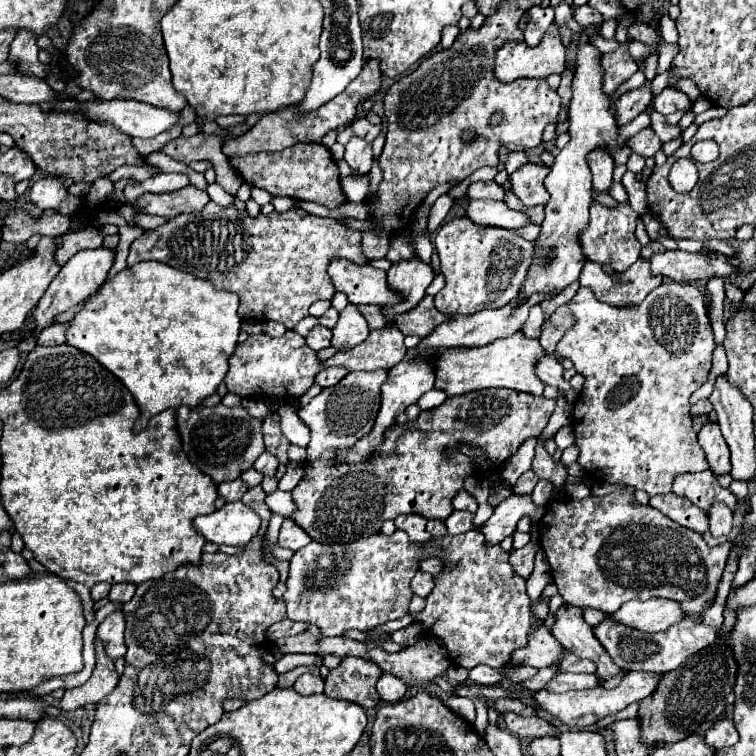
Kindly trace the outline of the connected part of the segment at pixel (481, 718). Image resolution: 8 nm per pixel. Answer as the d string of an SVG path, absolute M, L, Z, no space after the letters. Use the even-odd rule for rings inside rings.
M474 699L473 702L476 708L476 720L473 723L473 728L479 735L483 736L488 725L487 706L479 699Z

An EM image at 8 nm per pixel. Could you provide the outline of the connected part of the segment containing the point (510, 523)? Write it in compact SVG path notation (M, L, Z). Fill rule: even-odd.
M511 492L507 500L495 506L493 516L483 524L481 532L485 534L485 540L489 544L499 544L505 536L515 532L515 526L523 516L529 516L533 522L539 522L543 514L545 514L545 506L537 506L531 494Z

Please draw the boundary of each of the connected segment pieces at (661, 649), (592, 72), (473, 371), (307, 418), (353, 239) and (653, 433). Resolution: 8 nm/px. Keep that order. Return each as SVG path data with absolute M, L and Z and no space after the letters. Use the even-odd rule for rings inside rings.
M605 616L603 622L593 626L595 638L601 642L601 646L607 650L607 654L613 658L613 662L623 670L641 670L641 672L653 672L653 674L665 674L675 670L683 660L687 660L691 654L699 652L707 644L713 644L717 638L717 630L707 624L691 624L691 620L683 620L675 624L675 628L669 628L667 632L639 632L635 628L629 628L625 624L619 624L611 616Z
M589 26L581 32L577 40L577 58L575 58L575 76L573 76L573 98L569 106L569 144L557 154L555 164L551 166L545 188L549 190L551 198L545 206L545 220L541 224L541 234L535 240L535 262L531 264L531 272L527 274L527 280L521 288L525 296L531 296L533 292L561 292L565 286L575 282L583 270L583 264L587 262L579 234L589 226L589 206L593 202L593 190L591 190L591 170L587 164L587 154L605 148L611 156L615 156L619 150L627 148L627 140L619 142L619 126L615 124L613 112L611 112L611 98L603 92L603 66L601 66L601 52L597 46L591 44L591 36L599 34L595 26ZM553 246L553 258L549 264L543 262L541 248Z
M521 330L509 338L495 340L481 348L441 350L435 358L435 374L437 374L435 388L447 392L447 396L455 396L455 394L459 396L463 392L473 392L483 388L511 388L511 390L543 396L545 384L535 374L535 366L545 354L547 352L541 348L539 338L527 338L523 336Z
M387 370L349 372L333 388L321 390L307 406L299 408L299 418L311 428L311 442L307 446L307 464L313 464L325 450L349 448L371 430L379 412L379 388L387 380Z
M209 202L201 212L195 214L181 214L167 224L145 232L145 236L137 238L129 248L127 266L133 266L143 260L159 260L169 264L177 270L189 272L197 278L209 280L213 286L219 284L221 288L235 292L241 298L239 318L241 320L275 320L285 328L293 328L307 316L307 308L315 300L333 298L335 288L331 278L327 276L327 264L335 258L347 258L357 264L365 264L359 252L359 232L343 226L335 218L321 218L307 214L301 208L291 208L289 212L273 212L271 216L259 214L251 218L247 212L239 212L237 208L223 208L215 202Z
M663 282L661 286L657 286L641 304L637 306L611 306L611 304L603 304L595 298L595 294L591 292L591 288L579 288L577 294L567 302L567 308L571 310L571 314L575 316L575 324L567 330L564 336L556 345L556 353L558 356L569 358L573 366L579 374L583 374L585 386L581 390L579 396L579 404L575 404L573 408L573 424L575 424L575 446L579 450L579 464L583 466L583 470L599 480L593 482L609 482L609 484L623 484L623 486L633 486L635 490L645 490L649 496L657 496L657 494L667 494L671 492L671 484L679 474L685 472L703 472L709 468L705 452L701 450L701 446L697 444L697 434L693 434L691 430L691 414L689 414L689 396L707 382L709 370L711 370L711 354L713 354L713 330L707 318L707 306L705 306L705 296L693 286L693 284L681 284L681 282Z

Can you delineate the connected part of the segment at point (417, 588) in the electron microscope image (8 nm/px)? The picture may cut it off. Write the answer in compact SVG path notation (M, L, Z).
M418 570L410 583L413 594L425 598L434 588L433 576L430 573Z

